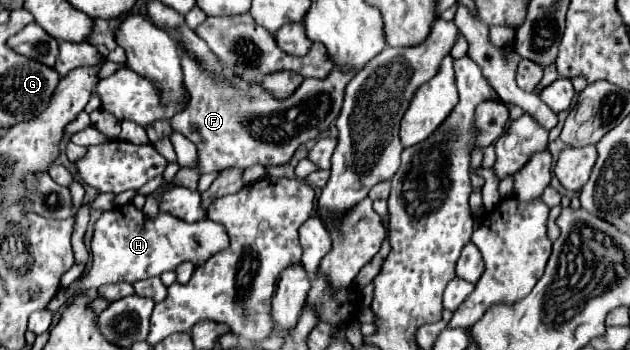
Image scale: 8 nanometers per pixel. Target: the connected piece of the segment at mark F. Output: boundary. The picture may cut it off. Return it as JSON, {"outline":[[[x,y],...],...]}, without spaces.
{"outline":[[[189,52],[181,54],[181,66],[191,100],[185,112],[171,118],[171,126],[197,146],[199,168],[181,168],[173,184],[193,190],[197,190],[199,176],[207,172],[219,172],[231,166],[249,168],[253,164],[267,168],[289,162],[301,144],[321,136],[335,122],[343,104],[345,86],[353,78],[353,72],[333,68],[327,78],[305,78],[291,96],[275,98],[263,84],[245,86],[245,90],[235,86],[239,78],[231,70],[223,68],[223,76],[209,72]]]}

